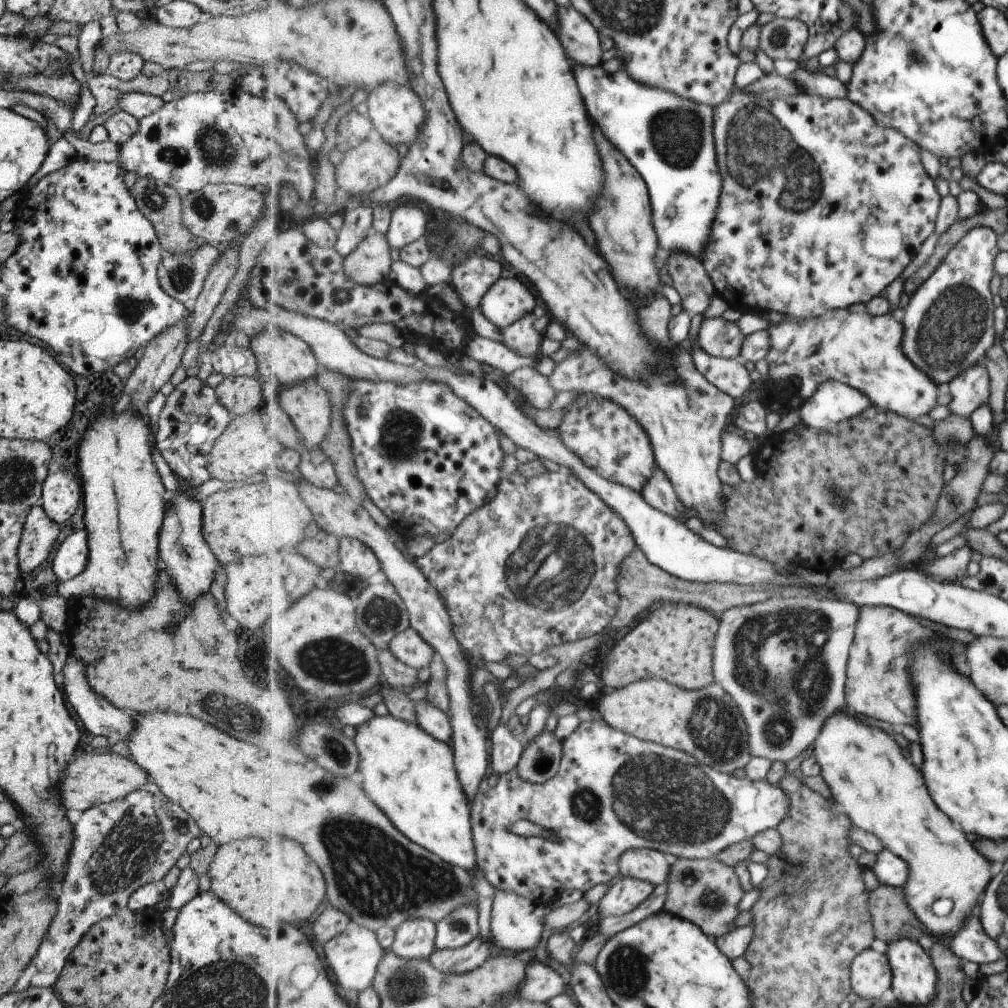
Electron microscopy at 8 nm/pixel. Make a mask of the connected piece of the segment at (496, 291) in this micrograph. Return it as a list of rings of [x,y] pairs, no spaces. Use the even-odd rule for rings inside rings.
[[[500,278],[483,297],[480,307],[501,330],[531,314],[537,302],[530,288],[519,278]]]

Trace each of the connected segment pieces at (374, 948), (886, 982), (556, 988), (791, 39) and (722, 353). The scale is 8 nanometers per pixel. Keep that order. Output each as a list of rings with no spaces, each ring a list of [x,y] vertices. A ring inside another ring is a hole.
[[[353,920],[345,932],[327,941],[323,950],[333,980],[343,986],[345,990],[356,990],[359,993],[372,986],[378,974],[378,966],[381,965],[382,958],[386,955],[377,940],[375,931],[361,926]]]
[[[864,950],[852,962],[852,985],[854,992],[863,999],[881,1000],[891,996],[894,971],[887,953]]]
[[[533,958],[527,959],[526,982],[520,992],[521,998],[549,1003],[552,998],[565,991],[565,988],[567,984],[557,970]]]
[[[777,17],[762,27],[760,50],[765,51],[765,54],[773,60],[795,60],[797,63],[803,62],[805,66],[804,50],[806,48],[807,41],[810,40],[810,27],[806,22],[799,18]]]
[[[707,317],[700,327],[699,345],[711,356],[740,358],[745,335],[736,322],[725,317]]]

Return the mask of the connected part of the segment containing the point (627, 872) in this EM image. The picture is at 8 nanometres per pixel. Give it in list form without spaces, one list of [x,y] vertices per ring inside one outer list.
[[[631,849],[620,858],[620,874],[622,877],[643,879],[658,886],[667,882],[670,865],[665,854],[657,849]]]

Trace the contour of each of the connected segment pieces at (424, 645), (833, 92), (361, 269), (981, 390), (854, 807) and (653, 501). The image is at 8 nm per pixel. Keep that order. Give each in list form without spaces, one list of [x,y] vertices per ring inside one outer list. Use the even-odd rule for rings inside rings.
[[[411,626],[395,635],[390,649],[399,660],[417,670],[430,668],[436,653],[436,650]]]
[[[798,67],[790,75],[803,92],[819,95],[823,98],[844,99],[848,96],[846,84],[836,76],[830,76],[822,71],[809,71]]]
[[[373,231],[353,253],[346,256],[346,273],[359,285],[389,282],[393,256],[388,236]]]
[[[971,365],[965,373],[949,382],[951,415],[969,417],[978,406],[987,405],[987,373],[983,366]]]
[[[850,711],[834,712],[825,721],[822,732],[813,744],[814,756],[822,768],[821,776],[827,781],[834,799],[844,807],[855,827],[876,834],[884,842],[885,848],[909,863],[911,874],[904,888],[907,904],[924,924],[928,934],[942,938],[953,936],[979,903],[982,890],[989,882],[989,864],[985,857],[977,854],[972,843],[965,839],[965,832],[961,827],[951,822],[931,802],[923,772],[912,759],[903,754],[903,748],[897,744],[897,740],[877,726],[864,724]],[[941,898],[949,898],[953,906],[948,914],[937,916],[931,911],[931,904]]]
[[[657,466],[654,476],[642,490],[643,498],[657,510],[671,515],[680,521],[687,519],[686,504],[679,498],[670,478]]]

